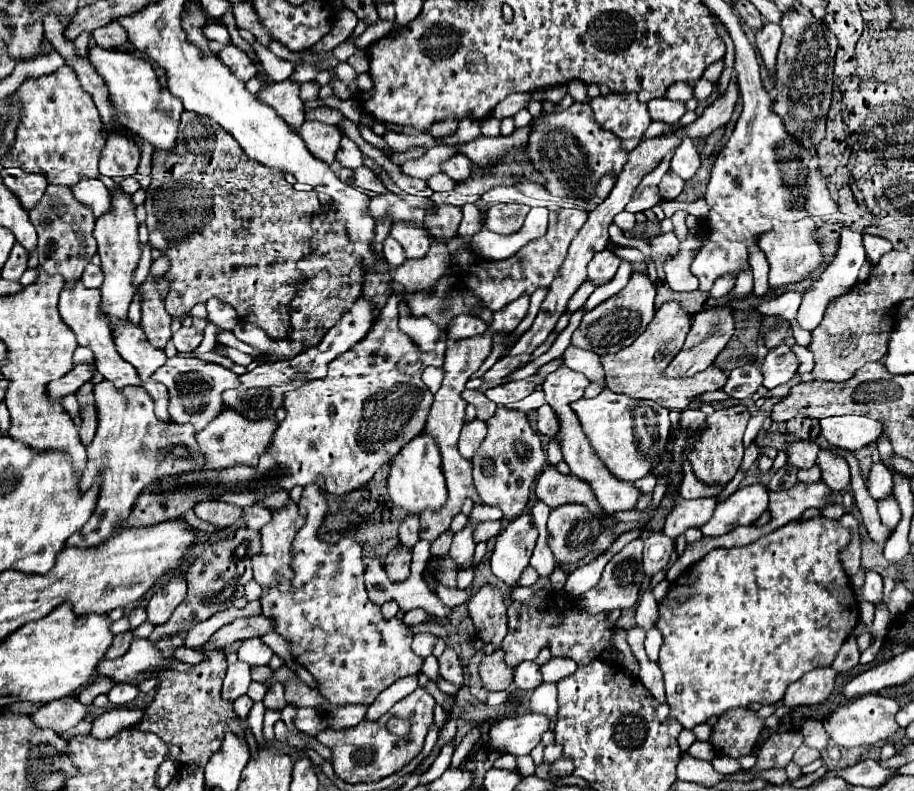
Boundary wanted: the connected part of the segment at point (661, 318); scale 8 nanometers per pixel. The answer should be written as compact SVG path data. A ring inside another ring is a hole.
M674 301L664 303L646 331L628 347L620 349L614 355L602 357L602 367L606 373L606 383L610 391L618 395L626 395L632 399L650 399L656 401L660 407L666 409L686 409L690 399L696 395L702 395L706 391L718 391L726 385L728 377L714 365L710 365L706 371L690 377L690 379L662 379L660 371L666 367L666 363L682 349L682 341L686 337L686 331L690 329L690 315Z

